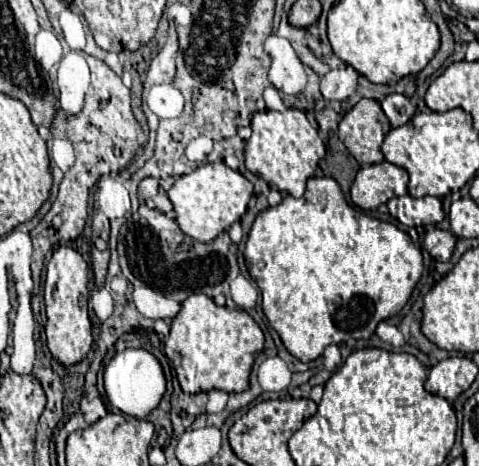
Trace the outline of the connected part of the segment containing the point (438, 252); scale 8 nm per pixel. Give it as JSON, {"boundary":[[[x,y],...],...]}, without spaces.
{"boundary":[[[433,227],[425,232],[423,239],[423,247],[429,251],[429,255],[437,261],[449,261],[453,247],[455,247],[455,235],[451,235],[449,231]]]}

